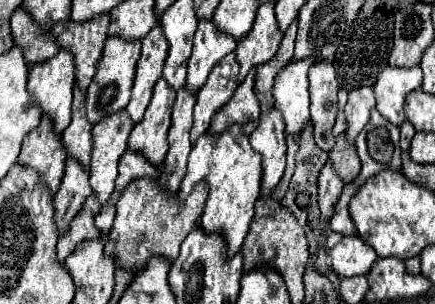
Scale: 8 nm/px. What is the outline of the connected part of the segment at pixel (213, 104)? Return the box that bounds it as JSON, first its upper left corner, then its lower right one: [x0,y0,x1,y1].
[191,55,239,145]

